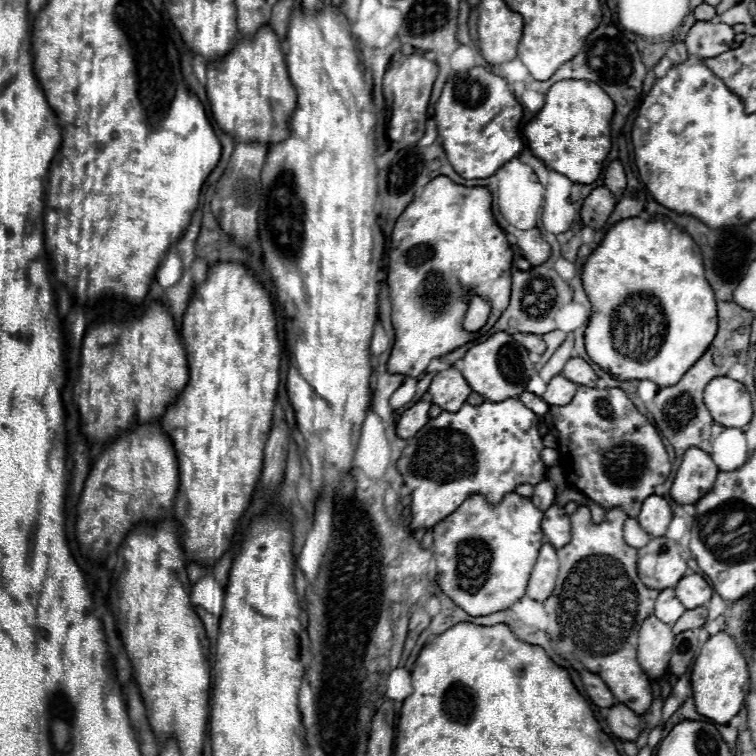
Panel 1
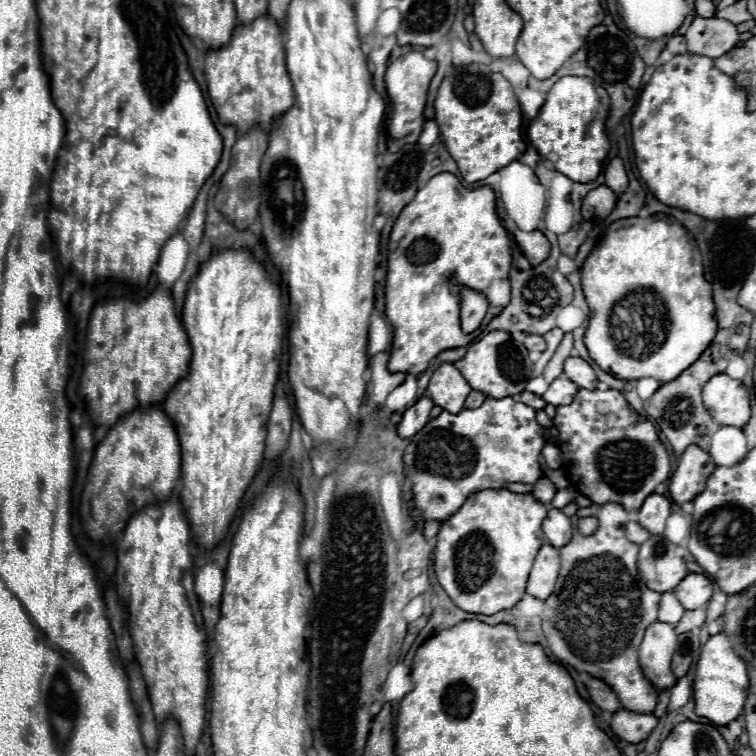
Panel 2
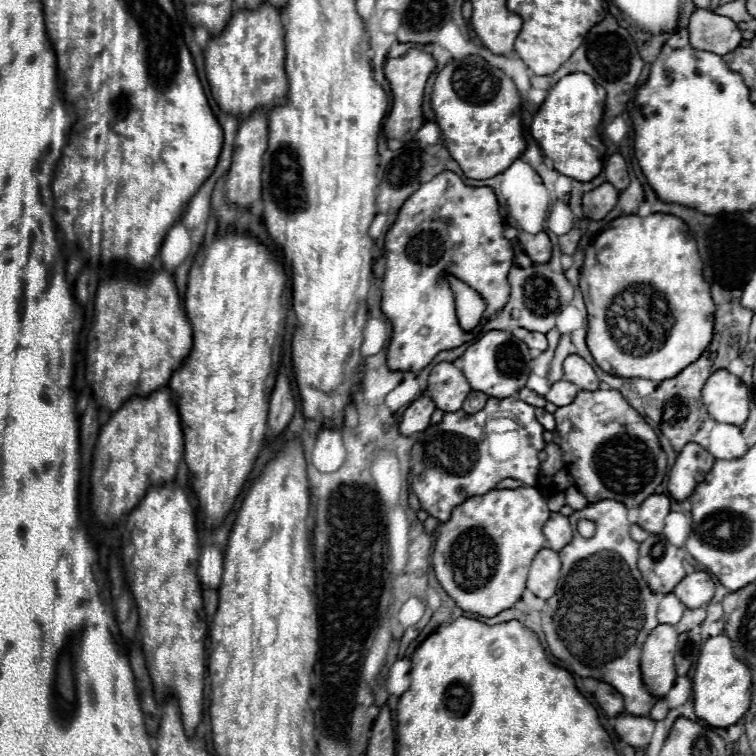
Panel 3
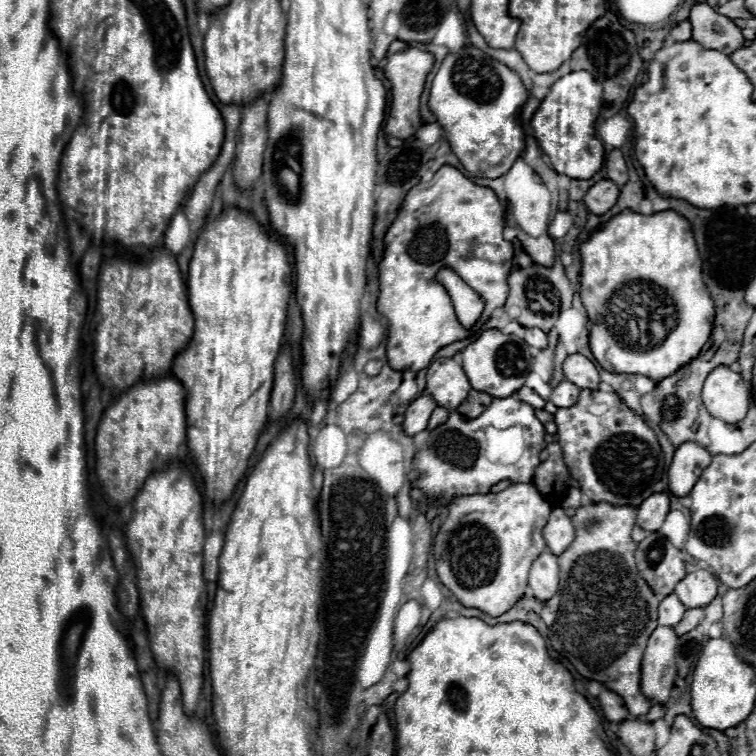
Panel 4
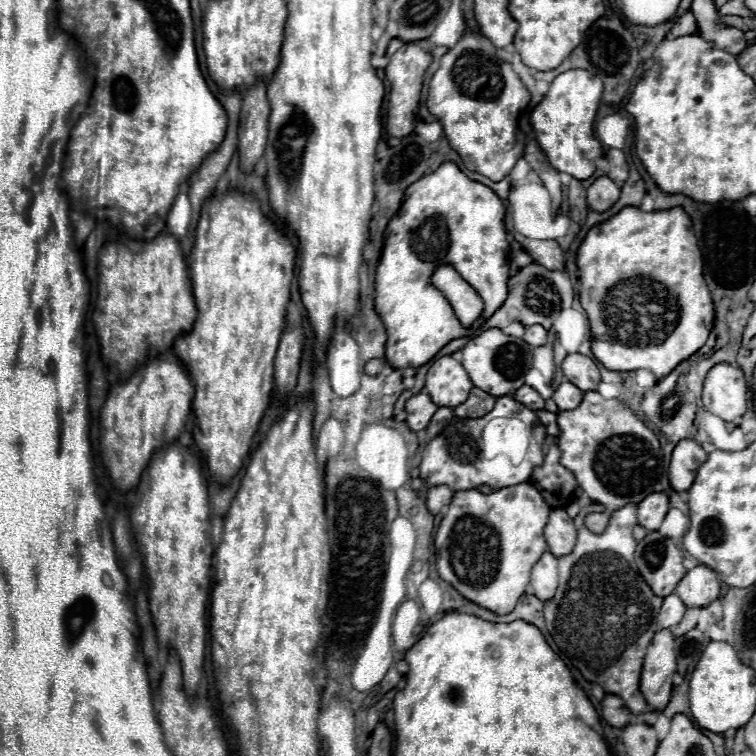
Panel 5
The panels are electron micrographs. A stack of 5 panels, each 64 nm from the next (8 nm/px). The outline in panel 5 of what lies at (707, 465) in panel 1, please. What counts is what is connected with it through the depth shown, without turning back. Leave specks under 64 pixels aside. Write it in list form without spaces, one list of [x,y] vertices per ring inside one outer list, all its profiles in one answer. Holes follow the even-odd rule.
[[[682,440],[672,452],[670,462],[670,486],[676,492],[686,492],[692,486],[692,480],[696,478],[696,468],[704,464],[708,458],[708,452],[702,450],[702,446],[694,440]]]

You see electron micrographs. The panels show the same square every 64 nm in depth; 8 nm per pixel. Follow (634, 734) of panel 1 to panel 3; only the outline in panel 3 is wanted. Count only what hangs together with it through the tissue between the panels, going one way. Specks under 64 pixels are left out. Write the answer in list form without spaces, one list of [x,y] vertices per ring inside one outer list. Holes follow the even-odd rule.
[[[620,714],[616,716],[616,734],[630,746],[634,748],[646,748],[652,732],[654,732],[656,720],[648,718],[648,716],[628,716],[628,714]]]

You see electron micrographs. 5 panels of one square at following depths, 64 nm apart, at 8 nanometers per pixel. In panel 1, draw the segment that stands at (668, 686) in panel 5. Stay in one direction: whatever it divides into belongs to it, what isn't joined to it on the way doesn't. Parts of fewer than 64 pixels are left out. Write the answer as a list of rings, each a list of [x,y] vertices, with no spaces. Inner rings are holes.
[[[654,614],[648,616],[640,626],[638,660],[652,680],[660,680],[666,674],[664,670],[668,668],[672,646],[674,646],[672,628],[660,622]]]

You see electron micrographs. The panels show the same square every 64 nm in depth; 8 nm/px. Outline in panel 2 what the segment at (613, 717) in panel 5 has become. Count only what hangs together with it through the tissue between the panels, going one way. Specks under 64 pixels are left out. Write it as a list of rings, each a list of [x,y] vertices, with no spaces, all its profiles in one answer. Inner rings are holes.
[[[590,678],[590,682],[586,684],[588,688],[588,694],[592,698],[592,702],[596,706],[600,706],[602,710],[610,710],[610,712],[616,712],[620,708],[620,700],[618,696],[612,692],[612,688],[608,688],[608,684],[604,684],[602,680],[596,680],[596,678]]]

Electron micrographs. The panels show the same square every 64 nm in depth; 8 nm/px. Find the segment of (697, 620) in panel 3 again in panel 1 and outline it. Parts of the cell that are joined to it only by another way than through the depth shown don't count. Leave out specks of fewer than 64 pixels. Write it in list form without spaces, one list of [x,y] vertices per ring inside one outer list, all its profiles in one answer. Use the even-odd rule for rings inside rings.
[[[696,608],[696,610],[686,610],[684,616],[680,616],[680,620],[674,624],[674,634],[686,632],[686,630],[694,630],[694,628],[702,628],[704,622],[708,618],[706,608]]]

